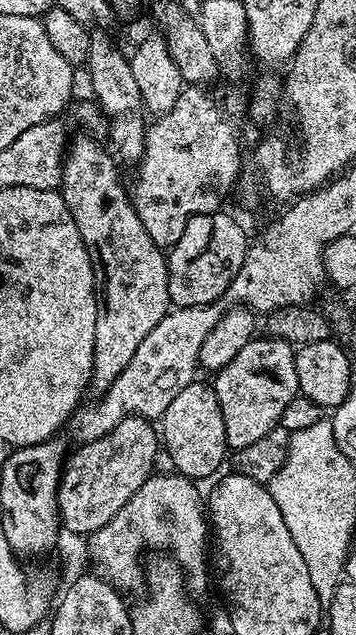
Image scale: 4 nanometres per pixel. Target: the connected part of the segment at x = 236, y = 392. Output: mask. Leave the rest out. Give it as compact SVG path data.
M254 338L250 344L243 346L227 366L223 366L221 371L212 377L211 386L219 398L219 410L223 410L223 426L227 434L229 448L236 450L243 446L251 446L267 430L278 427L283 418L283 409L287 407L287 402L299 394L297 387L297 375L295 374L295 348L292 343L274 338Z

